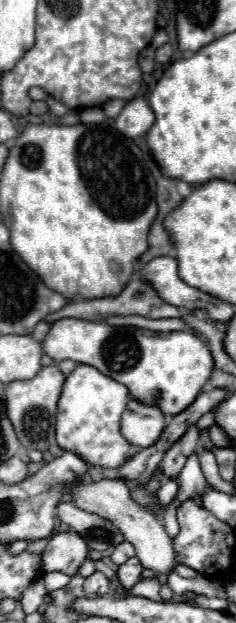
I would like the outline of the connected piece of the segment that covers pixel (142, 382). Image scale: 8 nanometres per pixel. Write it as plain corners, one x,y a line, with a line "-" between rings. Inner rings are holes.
62,318
54,322
42,348
54,362
70,358
74,362
98,368
102,374
128,386
132,398
146,404
156,404
168,416
180,414
196,400
214,368
208,344
192,332
114,328
106,322
90,322
80,318

